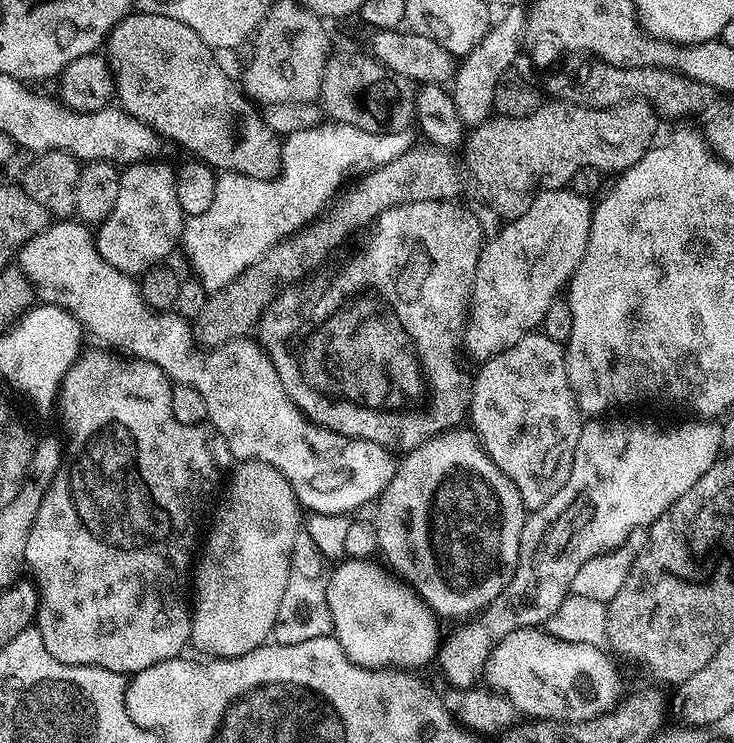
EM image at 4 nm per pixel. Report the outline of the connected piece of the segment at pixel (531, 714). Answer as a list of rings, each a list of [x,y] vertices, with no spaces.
[[[540,626],[519,628],[511,639],[492,649],[486,680],[495,691],[504,693],[517,713],[525,712],[525,717],[565,722],[596,720],[622,700],[620,672],[611,659],[603,647],[559,640]]]

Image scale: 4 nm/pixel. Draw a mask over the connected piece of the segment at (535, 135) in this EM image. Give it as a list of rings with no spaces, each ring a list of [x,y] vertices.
[[[639,98],[601,109],[580,107],[564,100],[548,100],[526,118],[496,116],[473,127],[466,140],[468,153],[464,160],[481,198],[501,216],[501,221],[507,222],[526,214],[526,210],[530,210],[530,202],[534,202],[541,190],[567,187],[569,181],[584,168],[619,174],[634,166],[652,147],[658,122],[660,118],[655,107]]]

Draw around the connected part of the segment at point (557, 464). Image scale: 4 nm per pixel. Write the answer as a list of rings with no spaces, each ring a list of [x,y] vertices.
[[[533,334],[522,338],[514,346],[500,351],[497,355],[483,361],[480,370],[473,375],[472,398],[468,420],[481,444],[494,463],[510,478],[518,490],[520,500],[527,508],[529,504],[546,506],[568,478],[574,462],[574,450],[584,420],[577,406],[576,395],[568,380],[567,353],[556,340],[548,336]]]

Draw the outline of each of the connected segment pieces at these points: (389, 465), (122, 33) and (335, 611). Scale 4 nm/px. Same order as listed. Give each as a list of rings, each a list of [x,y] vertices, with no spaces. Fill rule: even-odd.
[[[64,218],[49,223],[37,236],[23,241],[18,249],[18,267],[26,274],[32,283],[33,293],[43,303],[66,309],[91,335],[93,332],[98,339],[116,348],[129,348],[136,360],[158,366],[168,375],[169,380],[196,390],[206,404],[211,427],[228,443],[233,457],[240,462],[257,460],[274,466],[274,470],[281,472],[290,482],[296,499],[307,511],[322,515],[351,515],[363,504],[371,505],[379,501],[386,486],[394,478],[398,460],[392,457],[395,455],[389,449],[369,440],[339,436],[337,432],[313,424],[288,397],[270,358],[255,339],[231,340],[220,348],[198,351],[194,347],[189,321],[178,316],[175,311],[155,313],[148,308],[140,296],[139,283],[125,272],[110,266],[110,262],[98,254],[93,229],[79,219]]]
[[[131,12],[119,21],[109,32],[108,39],[104,46],[106,59],[109,68],[112,69],[114,94],[117,98],[119,107],[128,112],[132,117],[138,118],[147,125],[157,135],[162,134],[164,137],[172,140],[174,143],[188,150],[188,154],[195,159],[199,159],[210,165],[212,168],[220,172],[234,172],[240,175],[246,175],[254,179],[271,180],[280,170],[279,154],[282,147],[281,141],[277,135],[266,125],[263,115],[254,108],[253,101],[243,92],[243,89],[220,68],[219,64],[214,60],[215,51],[206,46],[202,42],[202,38],[198,37],[196,31],[191,30],[190,26],[186,26],[181,20],[172,19],[163,12]]]
[[[348,558],[331,569],[326,586],[326,602],[332,615],[331,631],[346,655],[364,668],[419,669],[419,664],[431,661],[434,656],[434,648],[428,645],[428,636],[420,629],[420,624],[426,631],[432,632],[436,628],[438,617],[403,580],[372,563],[374,562],[369,559]]]

